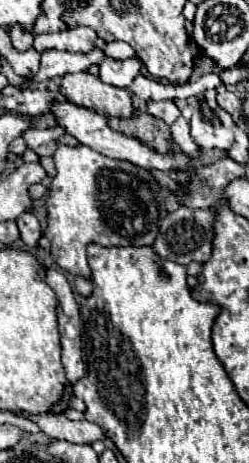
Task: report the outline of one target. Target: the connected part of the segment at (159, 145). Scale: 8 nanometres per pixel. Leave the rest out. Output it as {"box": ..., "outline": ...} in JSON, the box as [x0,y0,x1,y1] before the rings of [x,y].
{"box":[108,93,172,154],"outline":[[[131,93],[135,109],[132,120],[120,120],[120,118],[108,118],[108,126],[116,132],[122,132],[126,136],[132,136],[140,140],[142,144],[150,146],[152,150],[166,154],[172,148],[172,136],[166,122],[154,118],[147,113],[146,102],[140,100]]]}

